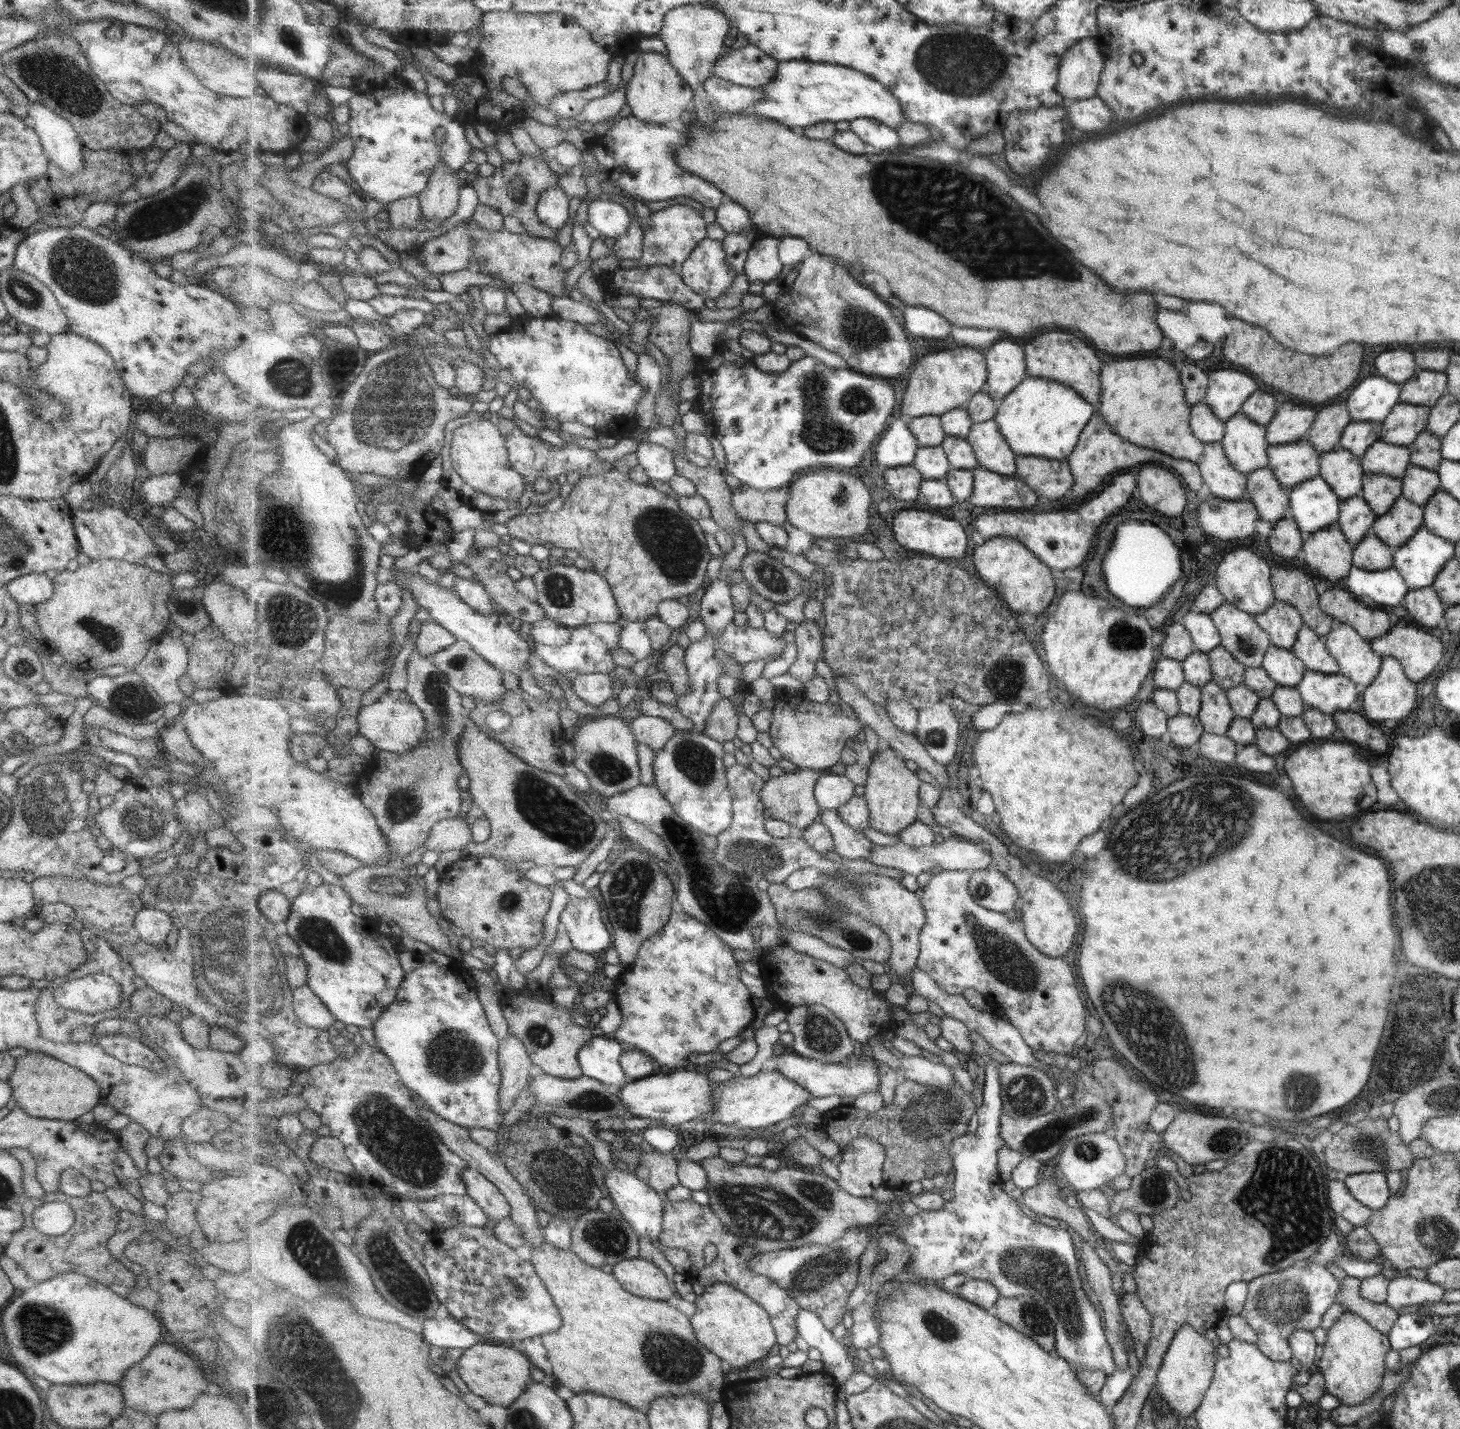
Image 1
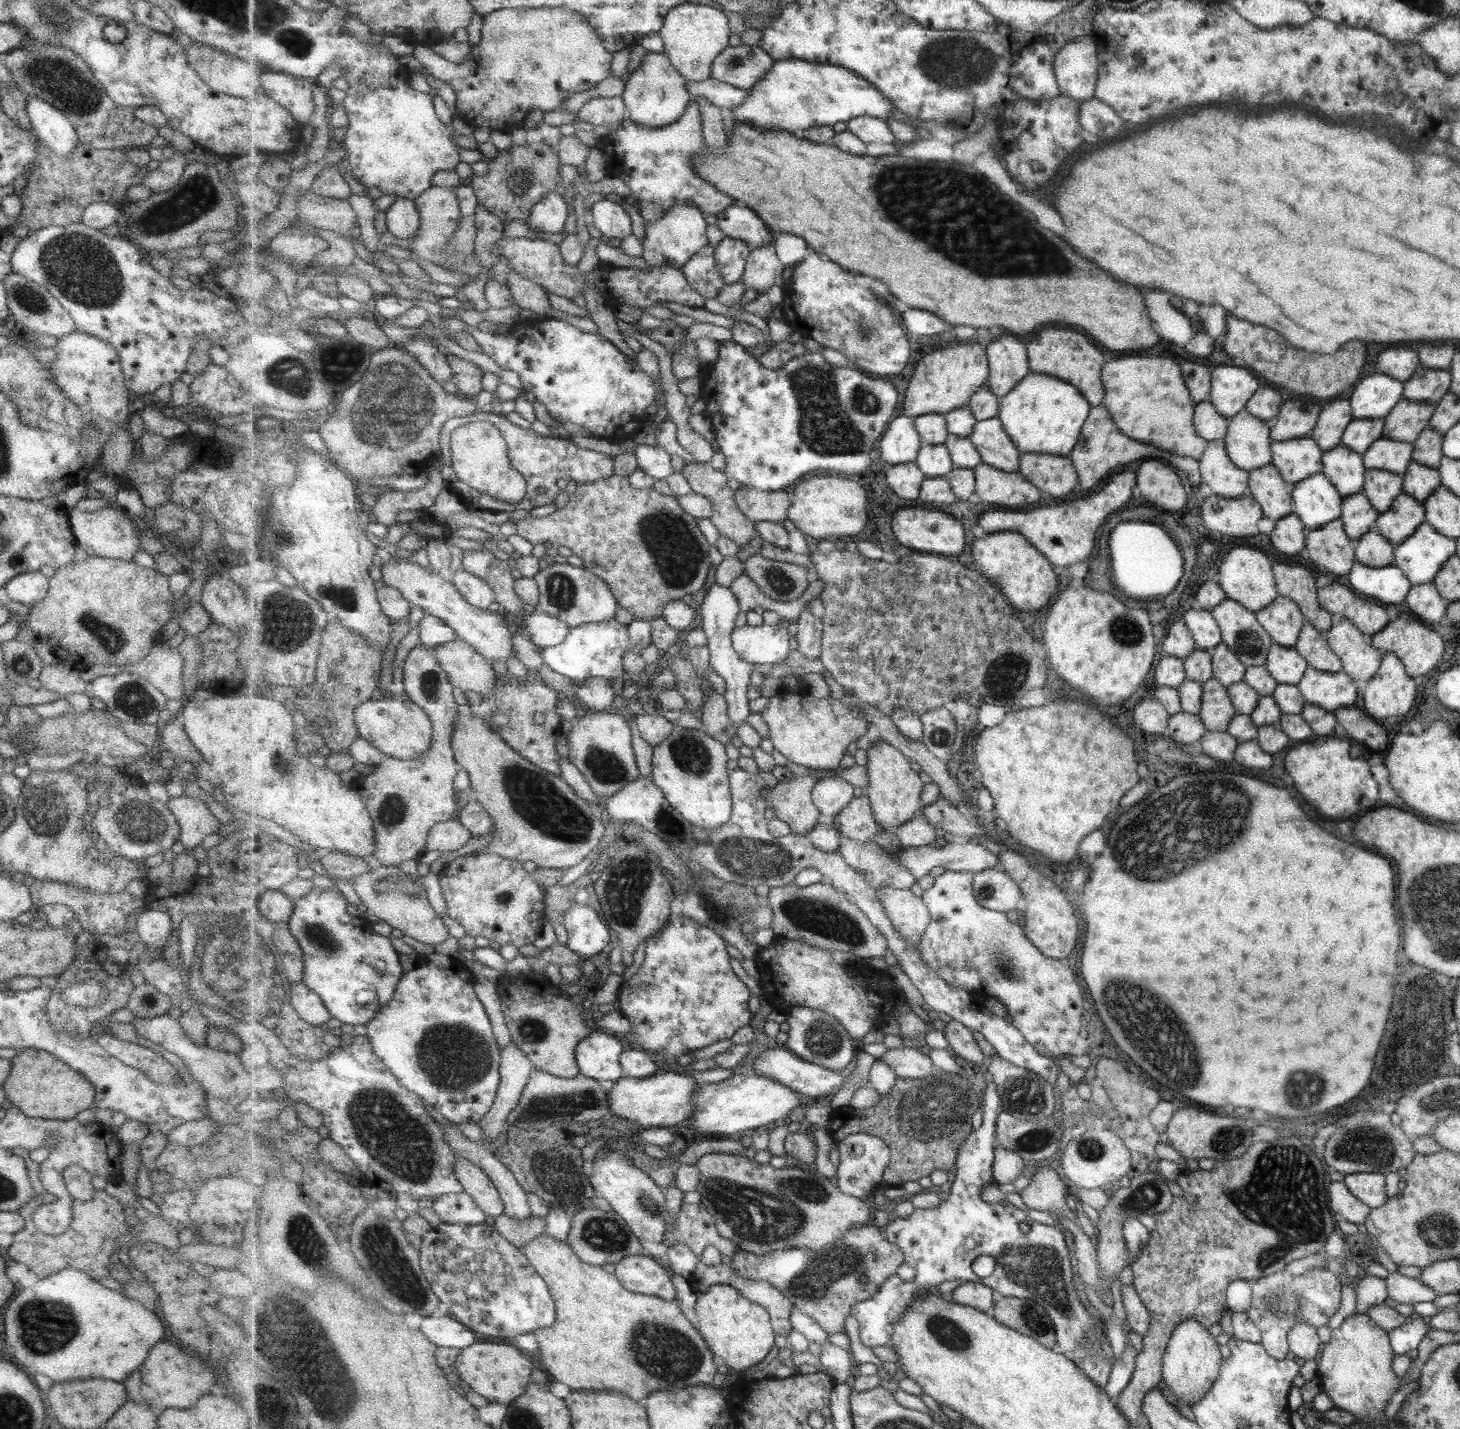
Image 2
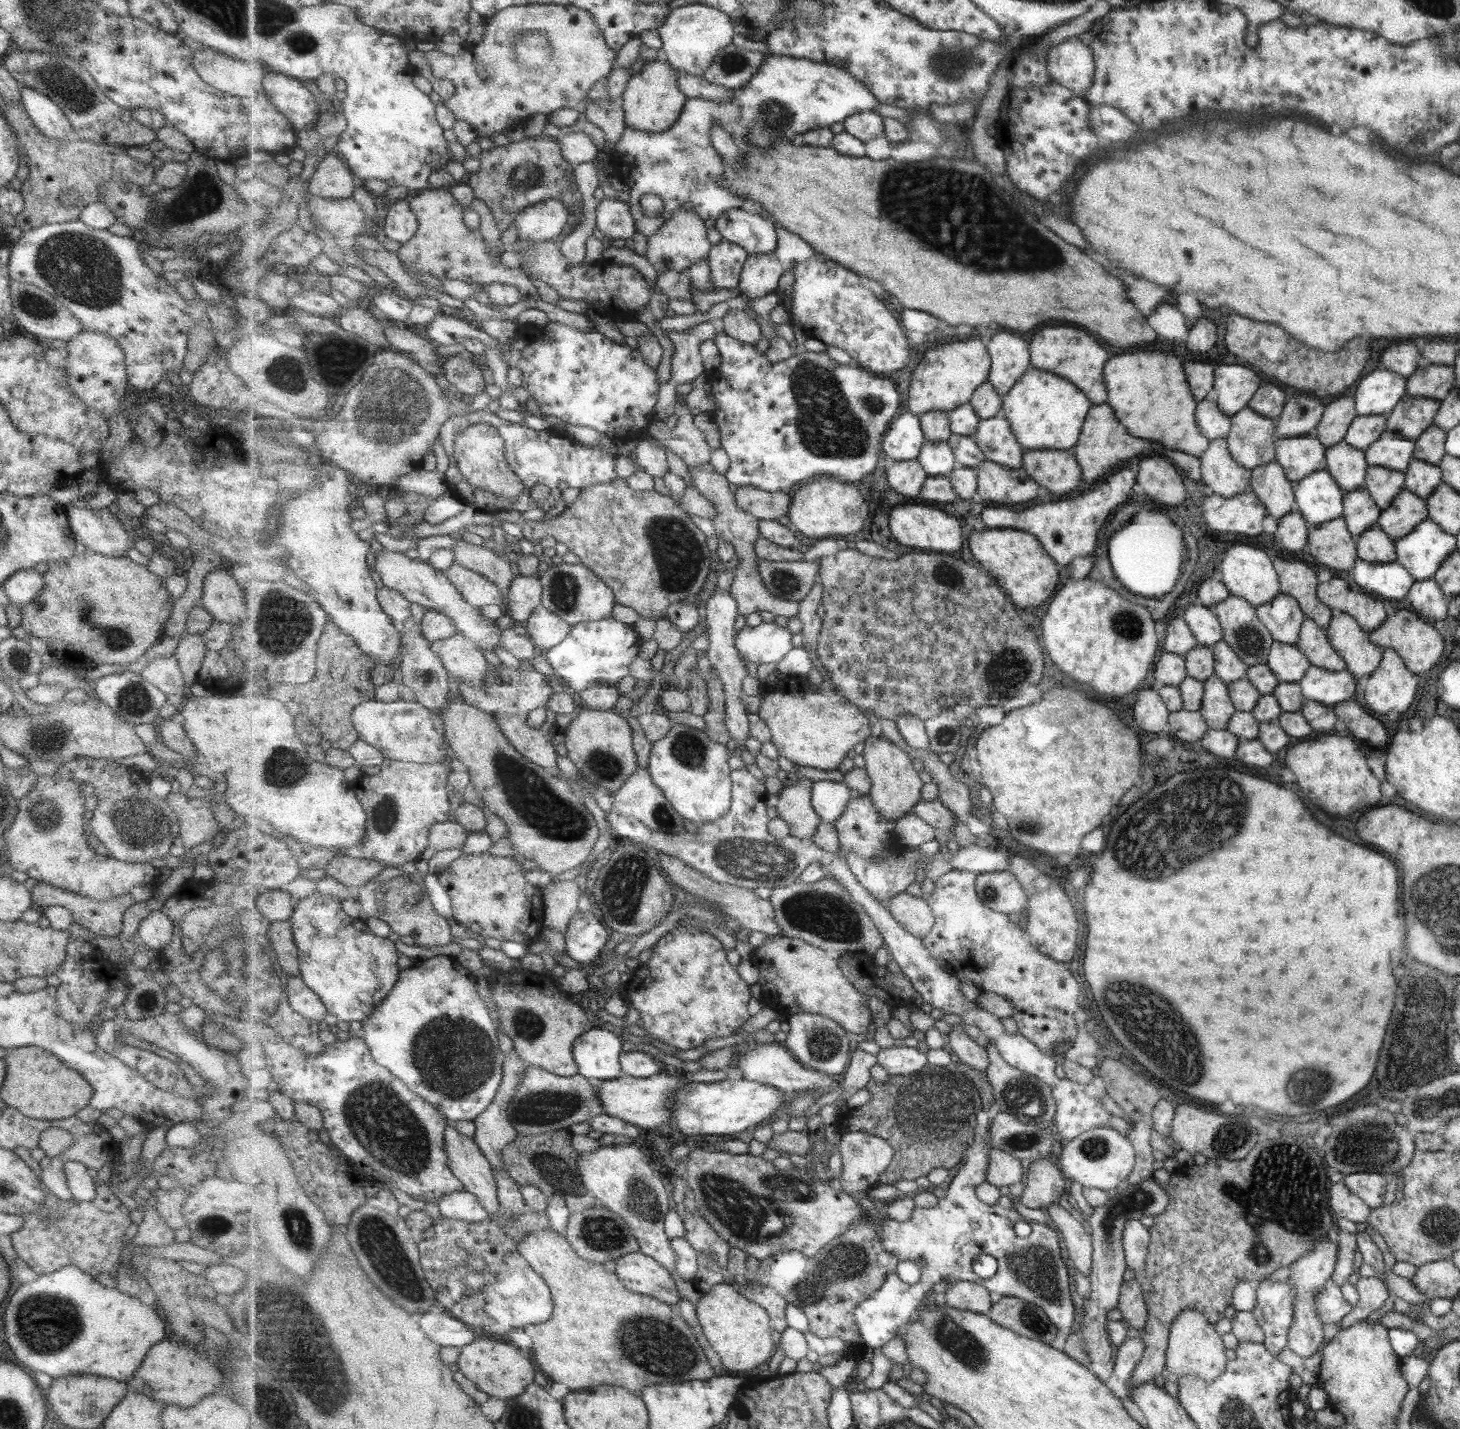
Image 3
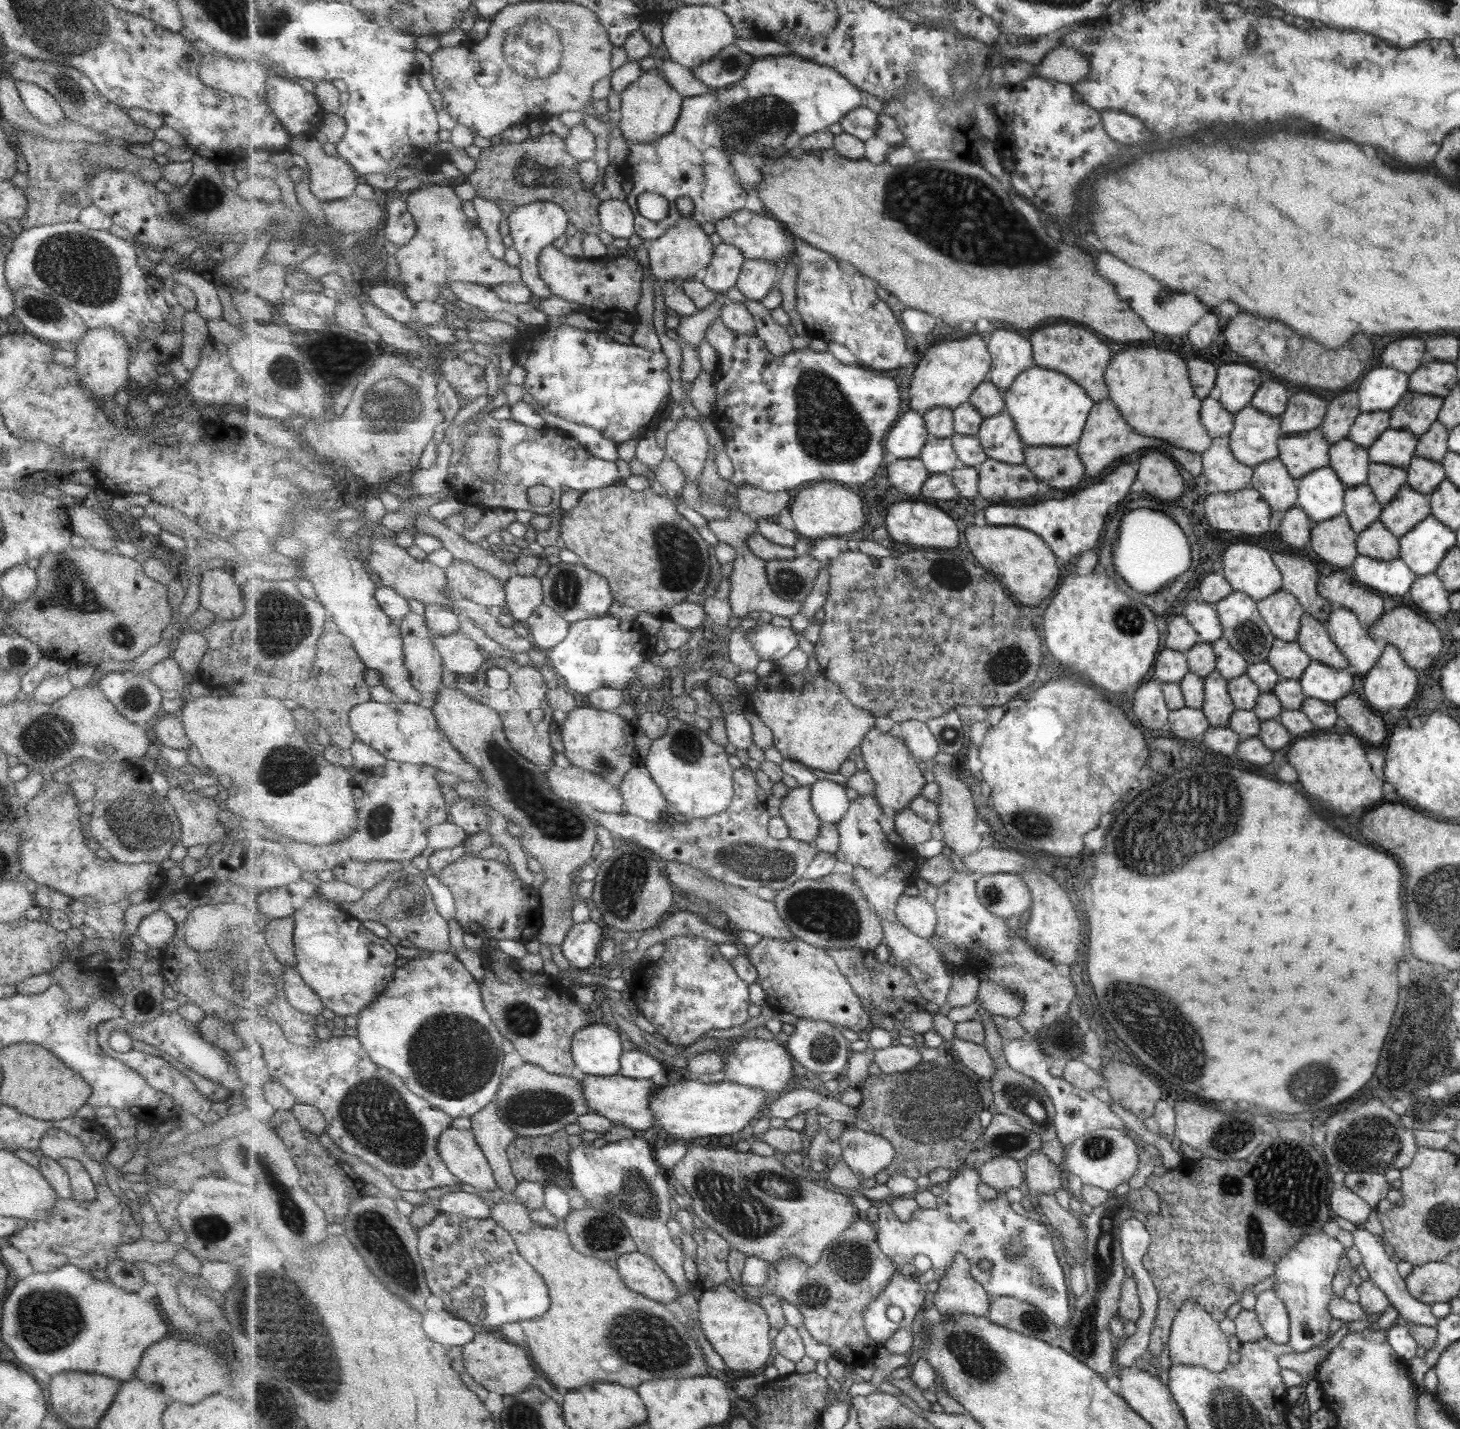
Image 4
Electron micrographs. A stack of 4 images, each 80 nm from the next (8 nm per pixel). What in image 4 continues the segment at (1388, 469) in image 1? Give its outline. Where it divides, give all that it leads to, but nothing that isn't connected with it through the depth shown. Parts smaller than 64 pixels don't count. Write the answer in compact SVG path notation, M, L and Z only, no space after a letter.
M1387 429L1368 446L1371 463L1391 465L1405 470L1417 452L1418 436L1397 429Z

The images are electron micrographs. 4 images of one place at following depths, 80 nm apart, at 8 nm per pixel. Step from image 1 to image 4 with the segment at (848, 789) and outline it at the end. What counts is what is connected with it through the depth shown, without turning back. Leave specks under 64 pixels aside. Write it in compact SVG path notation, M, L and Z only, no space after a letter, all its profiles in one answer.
M819 780L812 786L812 805L823 823L833 823L837 825L849 812L853 800L847 796L846 787L847 786L837 784L837 782L831 782L831 780Z

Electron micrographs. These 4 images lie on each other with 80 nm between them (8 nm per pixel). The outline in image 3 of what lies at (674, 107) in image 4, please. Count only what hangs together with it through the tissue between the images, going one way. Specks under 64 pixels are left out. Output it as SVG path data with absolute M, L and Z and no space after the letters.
M656 59L645 63L633 75L620 101L625 109L628 128L641 132L665 132L679 120L688 96L679 88L676 69L669 62Z

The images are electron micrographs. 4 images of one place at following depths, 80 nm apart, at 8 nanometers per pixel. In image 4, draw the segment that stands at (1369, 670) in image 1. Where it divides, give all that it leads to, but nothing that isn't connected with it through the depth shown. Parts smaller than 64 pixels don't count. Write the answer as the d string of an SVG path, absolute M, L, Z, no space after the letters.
M1333 606L1329 620L1324 625L1331 642L1337 650L1342 651L1358 674L1364 675L1373 668L1385 645L1381 640L1372 639L1370 633L1363 630L1354 611Z

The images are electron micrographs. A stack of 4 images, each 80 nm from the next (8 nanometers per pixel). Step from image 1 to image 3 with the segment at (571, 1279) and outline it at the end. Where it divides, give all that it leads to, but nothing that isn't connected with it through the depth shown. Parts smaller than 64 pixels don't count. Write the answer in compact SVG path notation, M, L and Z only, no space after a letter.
M538 1229L523 1237L518 1247L530 1266L546 1279L554 1297L555 1314L551 1320L545 1324L527 1326L524 1330L533 1338L533 1350L539 1366L555 1382L565 1384L571 1391L599 1385L627 1386L641 1397L641 1390L646 1386L707 1380L716 1376L692 1328L682 1315L673 1312L671 1304L629 1290L616 1271L607 1270L604 1264L583 1260L565 1232Z

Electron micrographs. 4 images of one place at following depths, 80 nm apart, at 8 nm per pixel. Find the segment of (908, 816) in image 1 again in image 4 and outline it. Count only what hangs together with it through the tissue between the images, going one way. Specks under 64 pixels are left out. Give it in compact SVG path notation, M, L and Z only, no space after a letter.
M874 728L862 743L861 752L866 762L866 772L875 780L875 796L879 804L891 815L910 806L910 802L922 794L927 782L923 776L919 760L912 755L907 744L892 732L881 732Z

